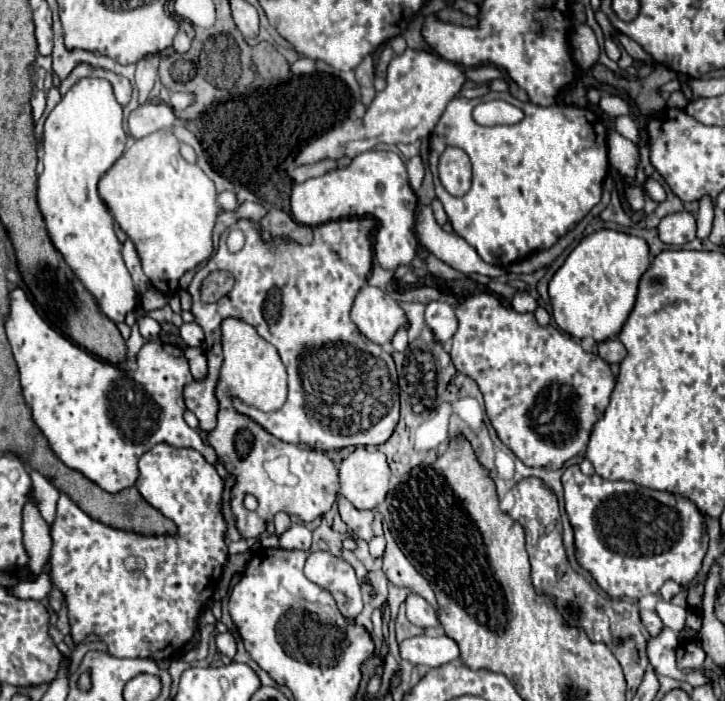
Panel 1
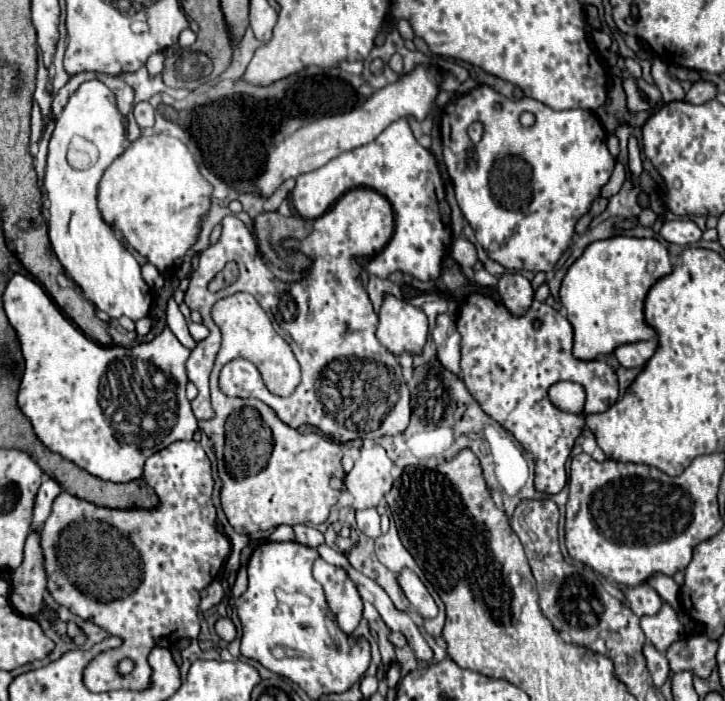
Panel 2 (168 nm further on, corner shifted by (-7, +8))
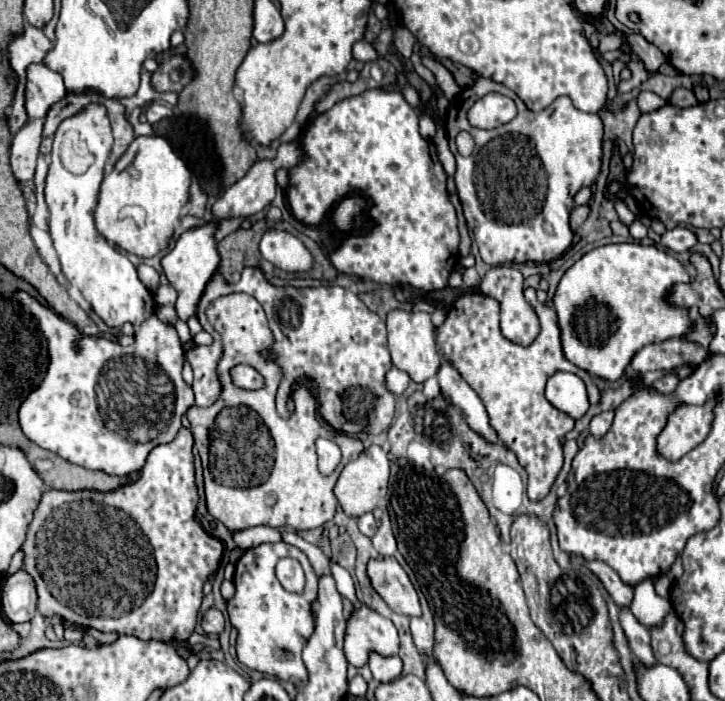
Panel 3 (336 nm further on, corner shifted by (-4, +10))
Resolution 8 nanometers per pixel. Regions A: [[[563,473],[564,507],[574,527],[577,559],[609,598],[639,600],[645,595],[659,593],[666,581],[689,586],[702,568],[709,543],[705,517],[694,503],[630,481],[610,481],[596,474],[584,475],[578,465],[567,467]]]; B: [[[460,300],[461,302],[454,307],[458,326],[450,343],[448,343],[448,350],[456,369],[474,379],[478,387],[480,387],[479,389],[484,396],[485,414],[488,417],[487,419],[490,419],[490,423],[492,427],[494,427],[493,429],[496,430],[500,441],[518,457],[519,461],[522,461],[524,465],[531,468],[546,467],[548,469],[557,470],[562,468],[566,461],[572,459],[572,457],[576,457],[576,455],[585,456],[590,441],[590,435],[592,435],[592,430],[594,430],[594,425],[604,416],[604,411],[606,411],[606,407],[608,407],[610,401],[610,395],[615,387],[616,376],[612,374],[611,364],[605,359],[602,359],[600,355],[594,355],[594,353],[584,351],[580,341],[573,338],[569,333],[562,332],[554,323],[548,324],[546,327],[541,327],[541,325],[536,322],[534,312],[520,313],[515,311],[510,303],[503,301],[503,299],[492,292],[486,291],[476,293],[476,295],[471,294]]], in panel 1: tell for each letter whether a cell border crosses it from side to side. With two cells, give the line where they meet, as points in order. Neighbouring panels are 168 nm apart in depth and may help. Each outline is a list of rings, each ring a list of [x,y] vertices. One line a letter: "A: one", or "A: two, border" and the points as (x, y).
A: one
B: one

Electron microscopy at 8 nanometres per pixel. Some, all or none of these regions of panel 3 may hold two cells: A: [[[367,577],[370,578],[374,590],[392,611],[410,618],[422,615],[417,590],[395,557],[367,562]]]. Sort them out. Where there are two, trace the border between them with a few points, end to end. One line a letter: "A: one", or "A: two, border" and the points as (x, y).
A: one

